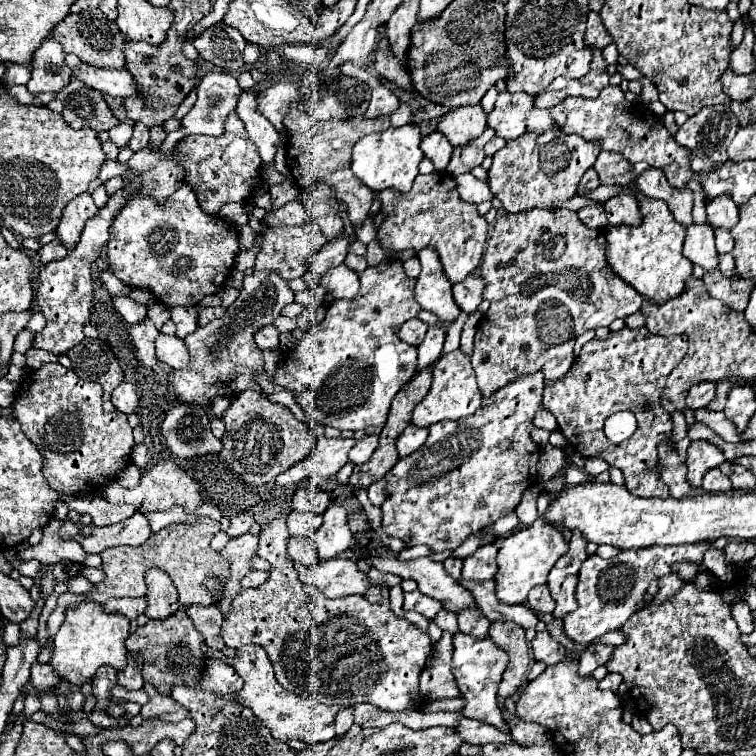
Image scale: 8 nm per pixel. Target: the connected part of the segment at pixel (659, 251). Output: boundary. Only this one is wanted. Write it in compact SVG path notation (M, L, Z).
M638 194L638 204L642 212L642 226L612 226L606 232L608 240L608 264L614 268L614 272L628 282L632 288L636 288L642 296L662 304L676 296L680 296L686 290L686 282L692 276L694 264L682 254L682 242L684 242L684 226L678 224L668 210L666 202L654 200Z

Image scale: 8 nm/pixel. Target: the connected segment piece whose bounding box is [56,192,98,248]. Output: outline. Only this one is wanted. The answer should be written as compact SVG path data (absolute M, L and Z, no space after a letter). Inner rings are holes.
M80 194L78 198L74 198L74 202L66 204L64 212L62 212L62 218L60 218L60 224L56 228L56 236L58 240L66 246L66 248L72 248L78 244L80 240L80 234L86 226L86 222L90 218L94 218L98 212L94 200L90 198L90 194Z

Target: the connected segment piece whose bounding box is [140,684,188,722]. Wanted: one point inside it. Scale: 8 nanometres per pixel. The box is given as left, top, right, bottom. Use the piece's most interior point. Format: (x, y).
(159, 706)

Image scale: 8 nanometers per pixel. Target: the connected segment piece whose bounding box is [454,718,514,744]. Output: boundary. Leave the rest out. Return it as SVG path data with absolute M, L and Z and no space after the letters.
M460 718L458 726L454 726L454 732L470 744L488 744L488 742L500 742L500 744L512 744L512 738L506 738L500 730L494 730L494 726L486 726L468 718Z

